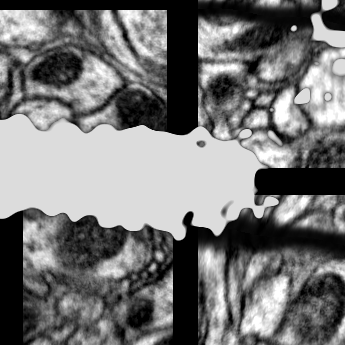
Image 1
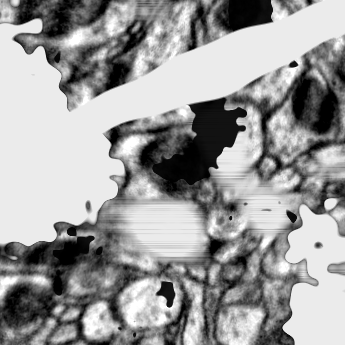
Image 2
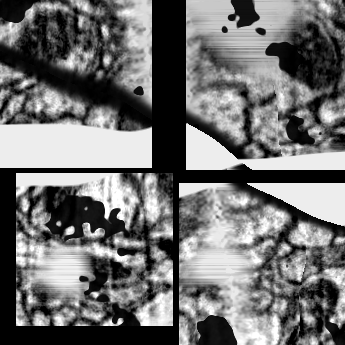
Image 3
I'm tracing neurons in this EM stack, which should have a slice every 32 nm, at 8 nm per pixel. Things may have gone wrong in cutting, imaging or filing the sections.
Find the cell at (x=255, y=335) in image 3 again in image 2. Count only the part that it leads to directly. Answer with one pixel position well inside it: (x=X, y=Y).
(x=237, y=327)

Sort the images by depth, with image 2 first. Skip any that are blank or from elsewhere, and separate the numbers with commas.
2, 1, 3

